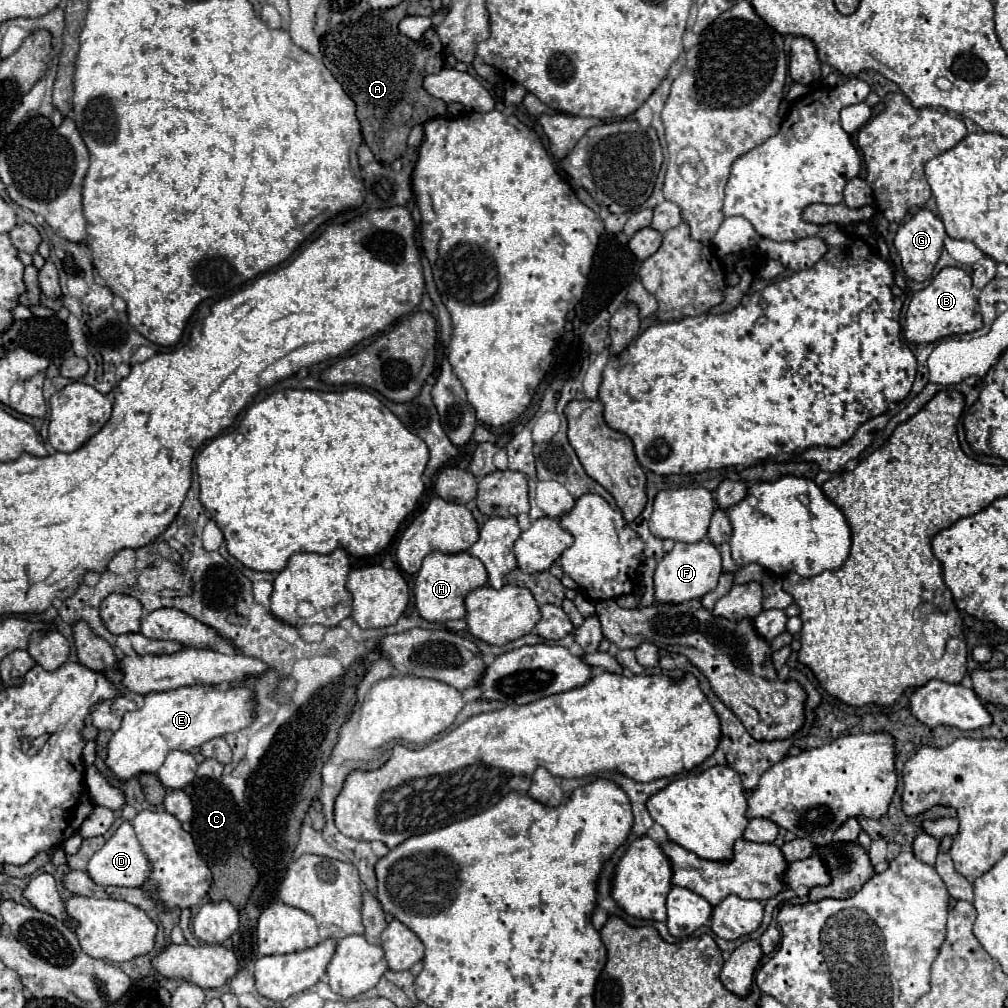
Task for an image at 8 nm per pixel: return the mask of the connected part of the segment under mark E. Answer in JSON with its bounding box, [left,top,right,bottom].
[105,685,253,781]

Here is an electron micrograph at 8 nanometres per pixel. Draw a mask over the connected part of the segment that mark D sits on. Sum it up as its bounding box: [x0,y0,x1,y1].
[87,821,149,887]

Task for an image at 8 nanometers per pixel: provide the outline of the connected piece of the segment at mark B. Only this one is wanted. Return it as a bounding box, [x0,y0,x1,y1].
[905,267,983,343]

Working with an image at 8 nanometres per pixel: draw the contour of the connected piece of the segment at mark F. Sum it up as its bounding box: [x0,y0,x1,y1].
[655,539,721,603]

